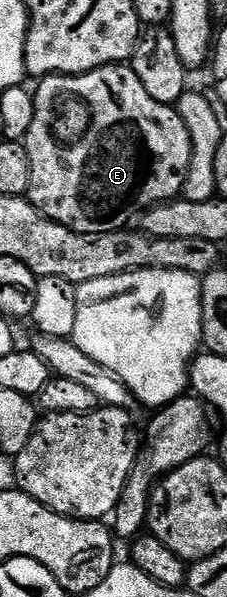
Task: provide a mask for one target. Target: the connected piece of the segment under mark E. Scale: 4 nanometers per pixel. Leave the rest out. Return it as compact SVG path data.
M132 66L100 67L82 75L47 75L36 86L33 96L34 121L31 122L30 131L24 137L23 146L31 161L31 181L27 198L31 205L35 205L35 209L41 211L42 215L75 233L111 233L128 228L132 224L129 222L132 219L134 222L135 217L140 216L141 212L146 211L148 207L168 203L182 194L181 186L184 185L185 179L187 183L190 178L193 165L193 142L189 136L189 130L176 106L160 103L155 101L155 97L148 95L139 77L135 77Z

